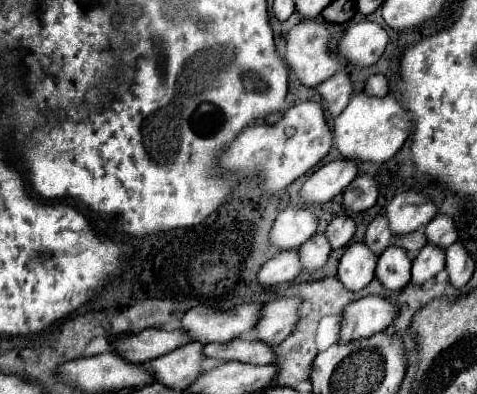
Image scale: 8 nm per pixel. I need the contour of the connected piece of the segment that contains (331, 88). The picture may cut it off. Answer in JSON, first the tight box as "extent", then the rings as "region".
{"extent":[316,72,354,116],"region":[[[338,72],[332,78],[328,78],[326,82],[322,82],[316,90],[320,92],[324,104],[328,106],[328,112],[332,116],[338,116],[348,106],[348,100],[354,88],[352,88],[352,80],[348,72]]]}

